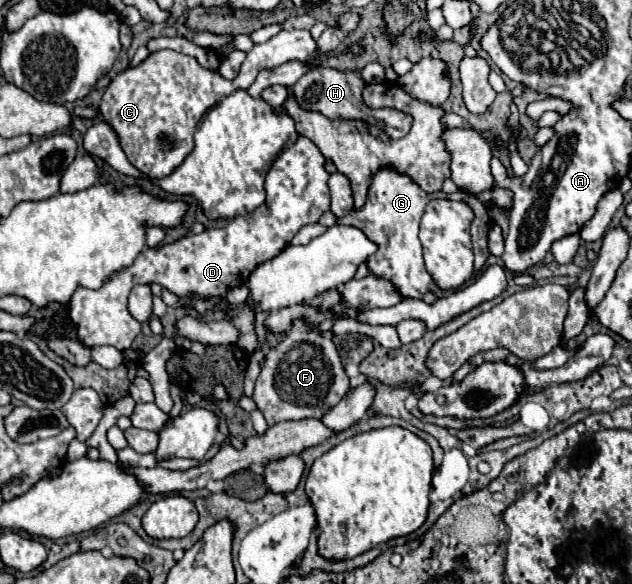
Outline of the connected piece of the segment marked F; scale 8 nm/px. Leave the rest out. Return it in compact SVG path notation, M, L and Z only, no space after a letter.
M296 322L296 326L284 336L284 342L268 352L252 398L262 410L268 426L274 426L284 420L322 418L346 396L346 392L348 376L342 368L336 346L332 344L332 334L318 334L314 332L314 326Z

